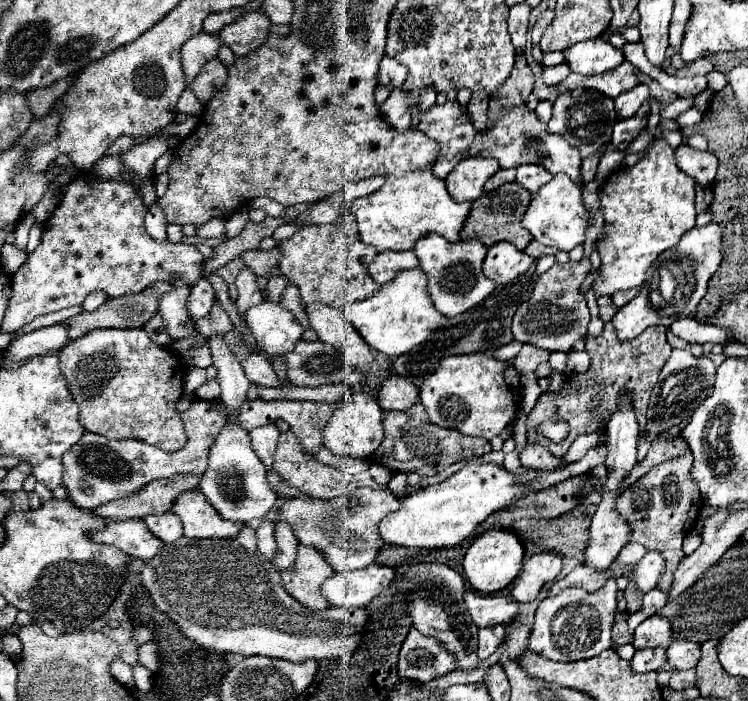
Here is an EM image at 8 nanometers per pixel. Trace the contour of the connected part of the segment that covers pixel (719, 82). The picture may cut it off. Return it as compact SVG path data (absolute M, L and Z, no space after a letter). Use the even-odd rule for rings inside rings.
M712 70L706 78L708 78L708 88L714 92L720 92L726 86L726 74L722 74L718 70Z

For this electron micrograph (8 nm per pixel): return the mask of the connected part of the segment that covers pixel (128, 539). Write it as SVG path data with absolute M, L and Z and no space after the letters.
M106 520L104 528L90 532L90 538L94 542L112 544L140 560L150 560L162 546L162 540L158 540L142 520Z

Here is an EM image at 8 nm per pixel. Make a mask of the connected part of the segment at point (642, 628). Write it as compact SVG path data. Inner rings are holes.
M650 616L634 630L634 648L636 650L668 648L670 644L672 644L670 624L662 616Z

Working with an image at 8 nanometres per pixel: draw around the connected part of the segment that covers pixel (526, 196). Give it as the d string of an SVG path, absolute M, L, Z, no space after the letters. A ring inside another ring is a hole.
M516 182L504 184L494 192L482 194L480 198L476 198L472 202L472 212L468 214L468 220L464 222L464 228L460 230L460 238L462 240L478 238L486 246L492 246L496 242L506 240L506 242L512 242L518 250L524 250L526 244L532 240L530 232L524 230L522 224L520 224L522 214L528 206L528 200L530 200L530 192L526 188L522 188L520 184L516 184Z

